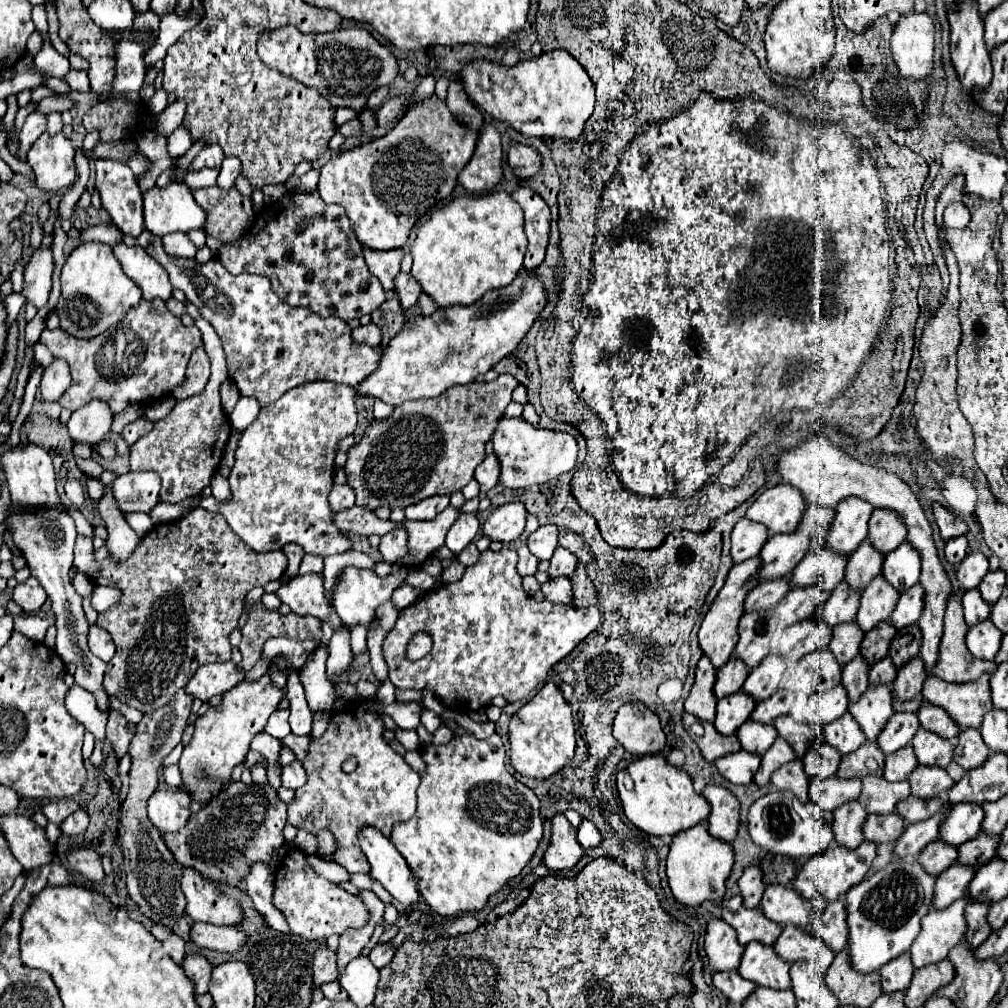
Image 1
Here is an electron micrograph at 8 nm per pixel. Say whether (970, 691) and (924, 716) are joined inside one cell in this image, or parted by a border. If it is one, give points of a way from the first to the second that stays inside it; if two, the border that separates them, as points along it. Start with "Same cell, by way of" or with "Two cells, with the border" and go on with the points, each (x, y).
Two cells, with the border (924, 701), (944, 708), (946, 713), (962, 729)

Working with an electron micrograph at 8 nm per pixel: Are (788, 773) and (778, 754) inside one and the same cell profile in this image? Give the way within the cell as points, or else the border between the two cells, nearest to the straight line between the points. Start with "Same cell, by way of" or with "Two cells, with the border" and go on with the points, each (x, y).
Two cells, with the border (770, 785), (771, 776), (777, 768), (787, 764), (787, 762), (791, 762), (791, 760), (797, 759)

